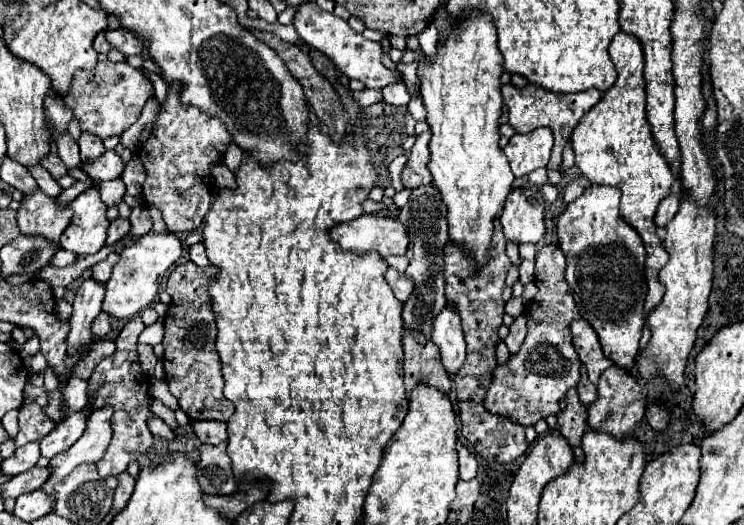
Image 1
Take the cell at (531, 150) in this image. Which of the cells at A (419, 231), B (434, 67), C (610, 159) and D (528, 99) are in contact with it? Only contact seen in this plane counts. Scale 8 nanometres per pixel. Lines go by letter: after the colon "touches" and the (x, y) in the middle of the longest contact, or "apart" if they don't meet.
A: apart
B: touches (508, 163)
C: apart
D: touches (552, 134)

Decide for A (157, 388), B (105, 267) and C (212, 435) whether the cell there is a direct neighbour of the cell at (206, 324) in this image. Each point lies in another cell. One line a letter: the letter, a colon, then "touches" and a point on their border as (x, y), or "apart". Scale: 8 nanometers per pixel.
A: touches (171, 394)
B: apart
C: touches (211, 419)

